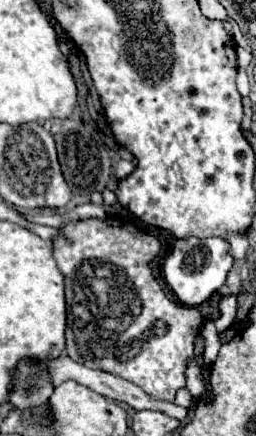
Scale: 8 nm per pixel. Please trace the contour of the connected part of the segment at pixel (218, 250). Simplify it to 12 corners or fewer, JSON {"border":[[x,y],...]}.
{"border":[[219,237],[177,239],[161,273],[189,307],[225,285],[233,265]]}

